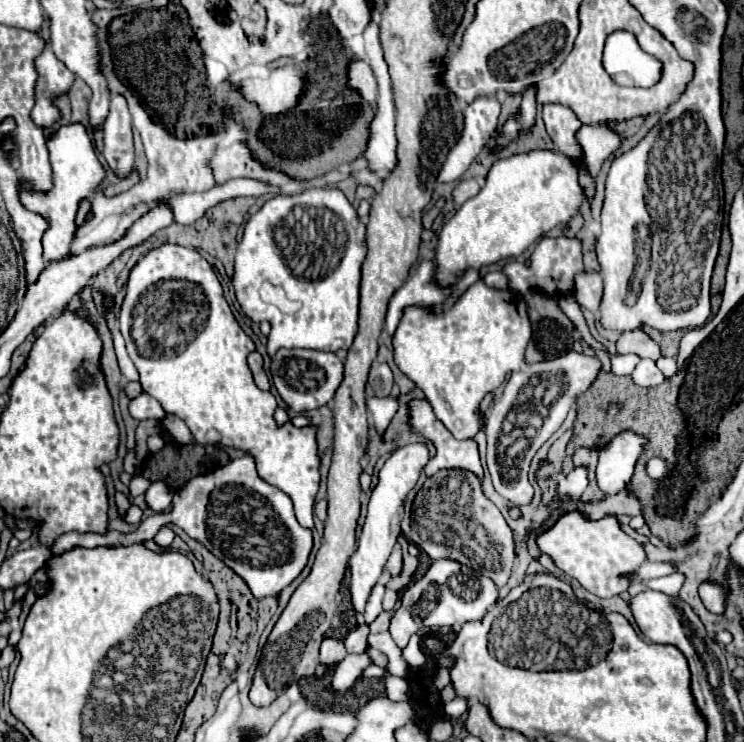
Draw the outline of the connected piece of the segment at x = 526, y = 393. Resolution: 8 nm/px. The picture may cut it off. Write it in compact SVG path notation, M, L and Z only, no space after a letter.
M568 351L562 357L526 365L522 371L510 375L502 397L496 401L486 421L488 471L496 491L504 499L516 505L530 503L534 495L534 489L528 483L528 467L532 457L536 455L538 447L562 425L574 401L596 381L600 371L602 363L598 357Z

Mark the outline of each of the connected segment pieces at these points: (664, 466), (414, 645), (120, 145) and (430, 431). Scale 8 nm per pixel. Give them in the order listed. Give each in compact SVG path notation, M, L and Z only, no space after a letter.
M656 457L648 461L648 475L650 475L650 477L662 479L662 477L666 477L666 473L668 473L668 463L666 463L666 461L656 459Z
M413 634L408 642L408 645L402 649L404 660L414 668L419 668L424 665L428 659L427 654L422 648L421 637L418 634Z
M112 93L110 97L110 113L104 125L104 157L110 169L116 169L120 175L128 175L134 167L134 147L132 147L132 117L128 113L128 105L124 95Z
M410 399L408 401L408 425L414 433L422 435L426 441L430 441L434 447L436 447L436 455L430 457L428 465L424 467L424 475L426 477L432 477L434 473L438 473L440 469L466 469L466 471L472 471L480 481L484 479L484 471L482 471L482 465L480 465L480 457L478 457L478 445L474 439L464 439L464 441L458 441L454 439L454 435L444 427L442 421L436 419L430 403L426 399Z

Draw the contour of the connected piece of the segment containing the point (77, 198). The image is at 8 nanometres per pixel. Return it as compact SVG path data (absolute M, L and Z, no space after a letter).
M84 123L60 125L56 131L48 135L46 147L50 151L54 187L50 191L34 191L30 183L20 183L20 203L28 211L38 213L48 221L48 229L44 231L44 237L42 237L44 259L66 259L70 257L70 247L78 231L78 225L76 225L78 207L84 199L92 197L96 187L100 187L100 183L106 177L106 169L98 161L98 153L94 149L92 137Z

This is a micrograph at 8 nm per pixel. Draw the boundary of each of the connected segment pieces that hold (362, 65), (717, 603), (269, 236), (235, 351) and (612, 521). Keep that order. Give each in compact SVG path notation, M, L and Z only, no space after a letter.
M354 59L350 63L350 67L348 67L348 85L352 89L358 89L370 105L376 105L376 97L378 97L376 77L374 77L374 73L372 73L372 69L366 61Z
M704 583L704 585L700 585L698 593L700 593L700 599L702 599L702 603L706 605L708 611L712 611L712 613L724 611L724 593L726 593L724 585Z
M308 189L294 197L276 195L250 217L236 249L236 273L232 277L232 285L238 303L252 321L270 321L270 357L274 357L278 349L304 347L318 351L338 351L352 345L356 337L358 285L364 255L366 225L360 221L356 209L348 203L340 189Z
M164 243L148 251L130 271L128 291L118 319L128 355L140 373L142 389L152 395L166 413L180 417L188 425L196 443L222 445L250 455L256 461L258 475L286 493L294 503L296 519L304 527L312 529L314 499L320 483L320 455L316 443L318 429L314 425L294 427L290 421L284 425L274 421L276 399L272 393L256 387L246 363L248 353L254 351L256 345L232 315L212 265L198 251L182 245Z
M578 509L560 515L552 527L536 537L536 545L568 577L574 577L586 591L604 599L624 593L632 583L628 573L634 573L646 559L644 547L628 533L624 533L616 515L606 515L594 521Z

